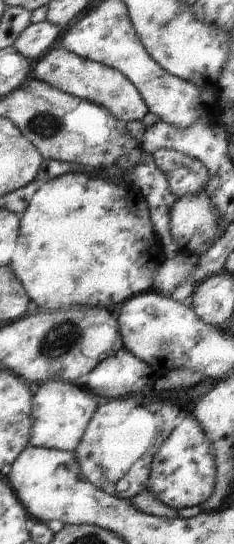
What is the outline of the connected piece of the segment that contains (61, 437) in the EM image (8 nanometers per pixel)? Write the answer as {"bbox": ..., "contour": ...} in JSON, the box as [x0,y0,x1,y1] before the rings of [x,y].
{"bbox":[29,382,98,452],"contour":[[[43,382],[32,397],[29,445],[75,452],[94,411],[98,408],[96,404],[97,397],[91,390],[76,386],[73,382]]]}

